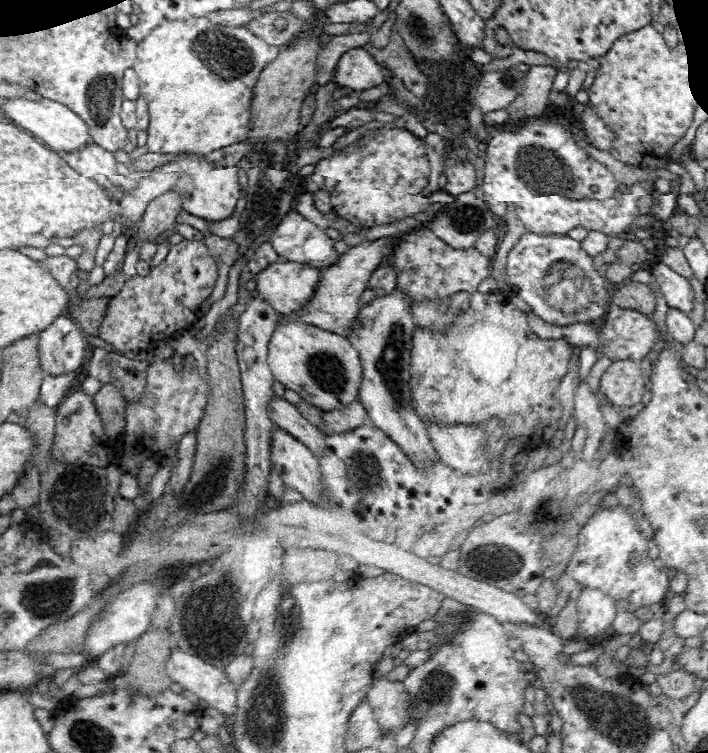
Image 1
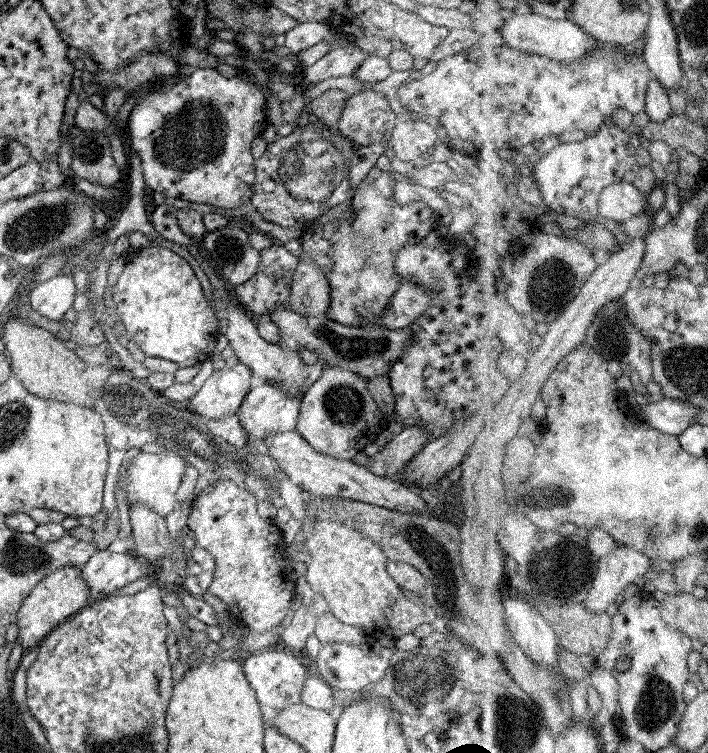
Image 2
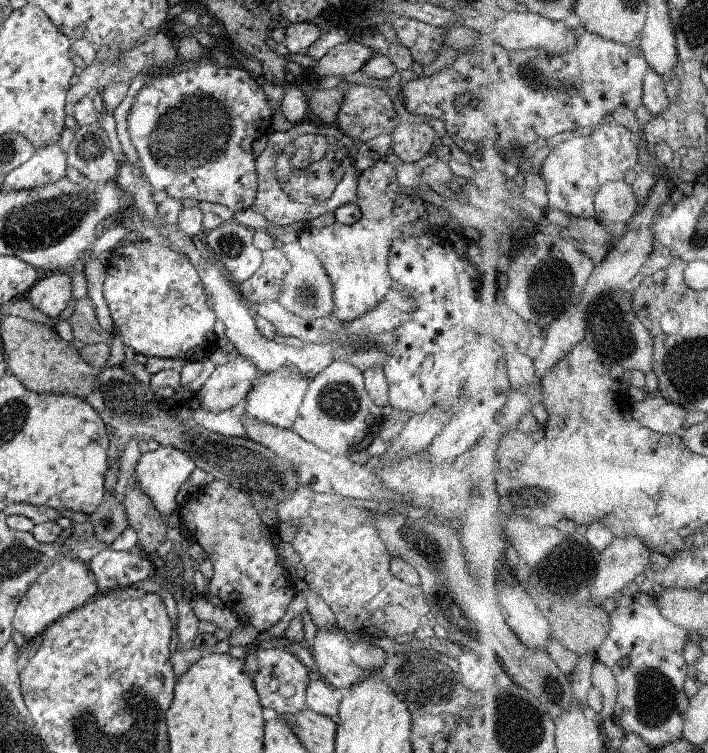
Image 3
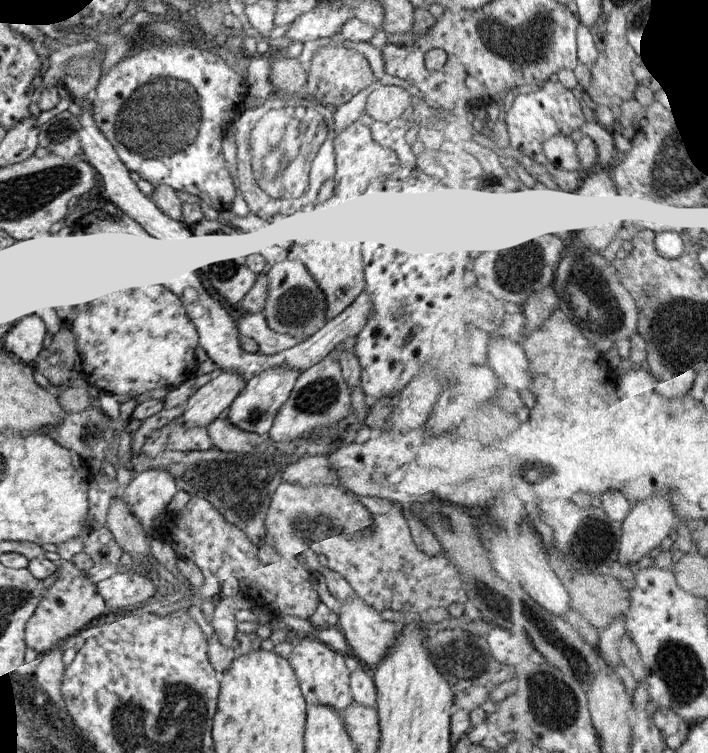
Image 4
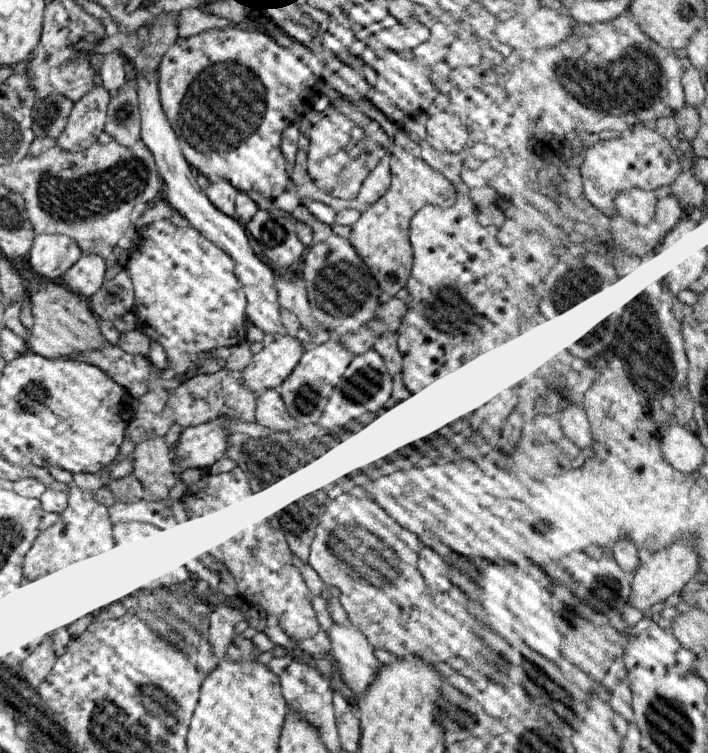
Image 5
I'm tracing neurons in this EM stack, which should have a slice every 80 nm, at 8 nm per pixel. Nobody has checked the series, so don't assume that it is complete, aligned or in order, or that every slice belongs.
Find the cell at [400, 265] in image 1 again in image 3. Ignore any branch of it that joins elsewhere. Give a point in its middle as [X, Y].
[265, 286]

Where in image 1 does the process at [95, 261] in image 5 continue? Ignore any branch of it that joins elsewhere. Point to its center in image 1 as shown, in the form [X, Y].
[355, 70]

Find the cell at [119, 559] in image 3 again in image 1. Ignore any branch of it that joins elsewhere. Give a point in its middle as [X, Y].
[97, 169]

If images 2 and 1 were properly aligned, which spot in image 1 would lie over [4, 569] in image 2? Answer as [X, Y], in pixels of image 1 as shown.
[84, 76]

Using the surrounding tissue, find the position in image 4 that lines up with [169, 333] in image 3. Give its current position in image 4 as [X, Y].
[148, 367]

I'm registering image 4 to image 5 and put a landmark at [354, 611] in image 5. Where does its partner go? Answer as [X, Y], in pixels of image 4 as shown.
[348, 574]

